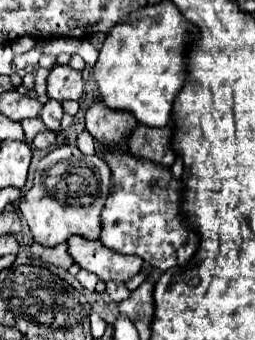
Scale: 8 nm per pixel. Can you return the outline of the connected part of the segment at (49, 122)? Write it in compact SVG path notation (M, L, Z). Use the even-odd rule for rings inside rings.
M47 100L43 104L43 110L39 114L39 118L43 120L43 124L49 128L49 130L55 130L59 132L61 130L61 118L63 118L63 108L57 100Z

